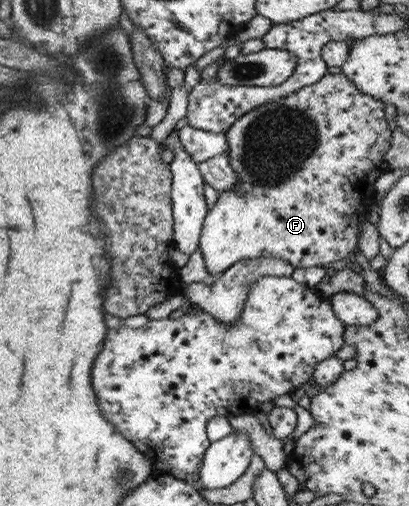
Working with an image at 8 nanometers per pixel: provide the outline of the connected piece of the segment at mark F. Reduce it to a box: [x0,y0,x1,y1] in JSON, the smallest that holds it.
[197,72,392,277]

